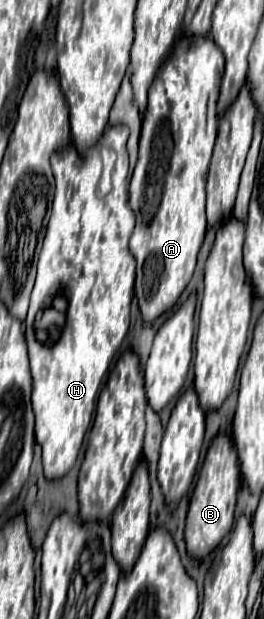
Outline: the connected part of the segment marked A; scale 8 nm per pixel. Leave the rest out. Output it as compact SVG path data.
M183 38L177 42L171 58L161 66L153 86L149 88L149 108L143 118L137 166L129 184L129 204L137 216L129 248L137 260L135 298L145 322L155 322L163 312L177 304L193 276L197 254L205 238L205 184L217 138L217 100L223 62L223 52L211 38Z

